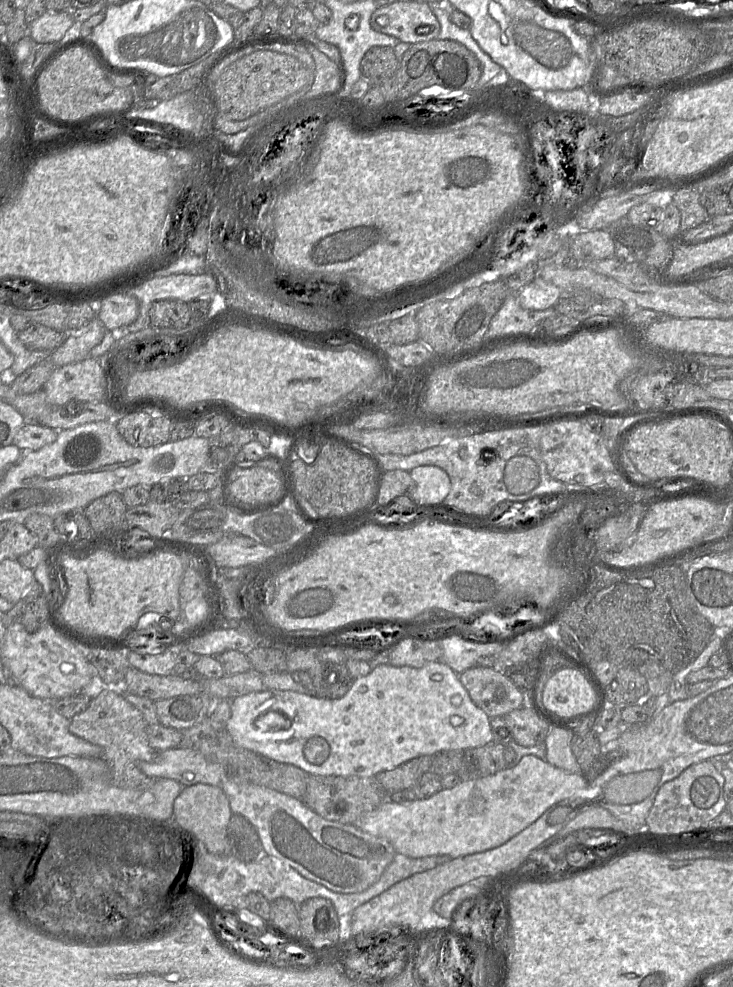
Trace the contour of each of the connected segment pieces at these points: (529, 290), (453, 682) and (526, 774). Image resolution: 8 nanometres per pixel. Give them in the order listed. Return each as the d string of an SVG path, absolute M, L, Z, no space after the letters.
M535 277L517 293L519 304L527 310L546 310L554 307L561 298L561 289L545 281L542 277Z
M429 661L422 667L394 666L391 664L377 665L369 674L355 678L348 692L340 698L316 697L292 690L265 690L251 692L232 699L231 711L231 717L225 728L238 746L274 761L294 765L307 772L309 775L376 776L383 771L392 770L419 756L433 756L436 753L443 751L468 750L482 747L493 742L490 717L471 700L468 691L459 680L459 674L442 661Z
M527 755L524 756L520 760L520 762L513 768L505 768L499 772L496 772L495 774L486 777L461 781L458 785L454 786L453 788L442 789L434 795L425 799L416 799L415 801L409 803L395 803L386 799L374 811L368 813L367 815L363 815L356 823L351 825L357 826L362 831L371 835L385 838L392 844L396 851L396 854L402 854L412 858L421 858L435 855L449 855L451 858L458 858L466 855L484 852L503 845L508 840L513 838L515 835L527 828L529 825L534 823L548 808L564 799L573 796L577 791L585 789L587 786L588 781L586 780L583 774L574 774L567 772L549 764L546 760L541 760L535 756Z

